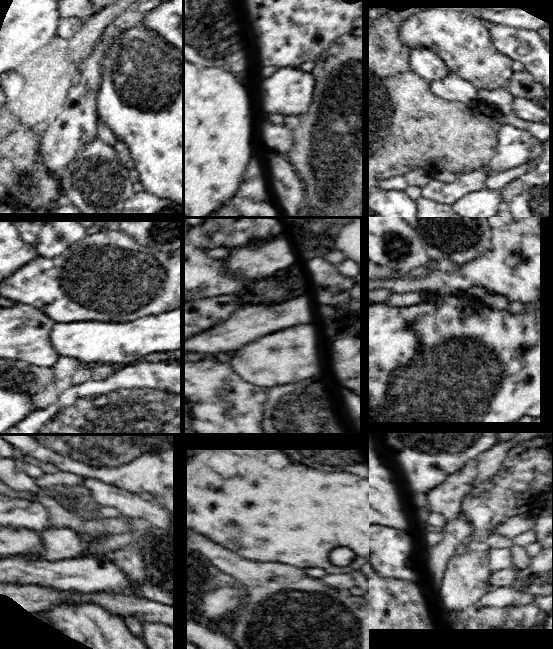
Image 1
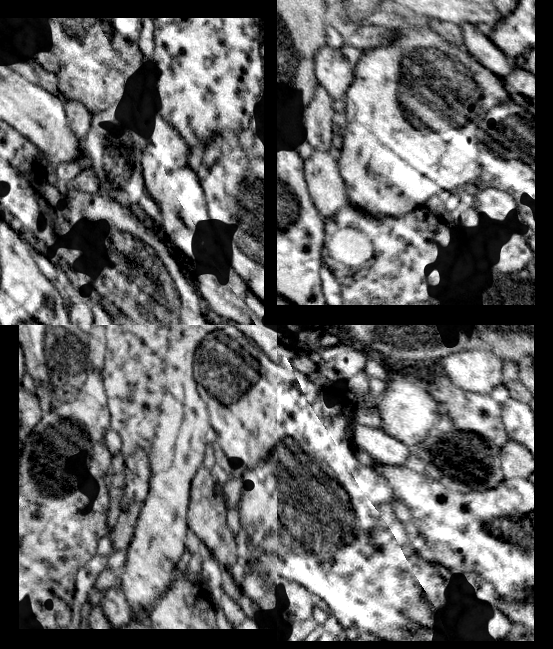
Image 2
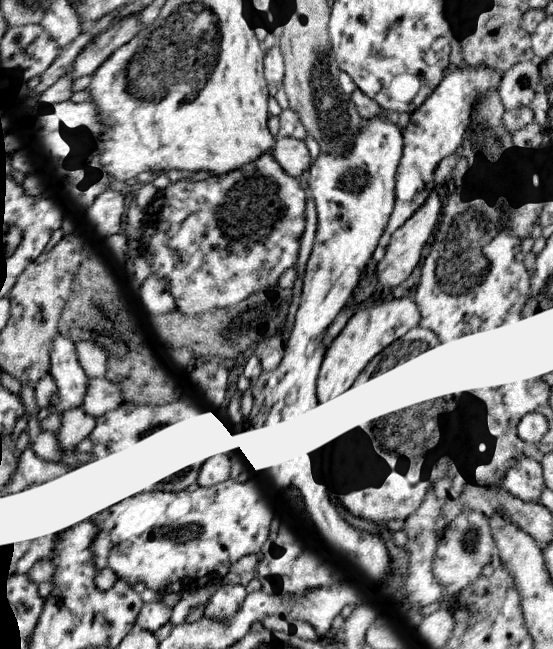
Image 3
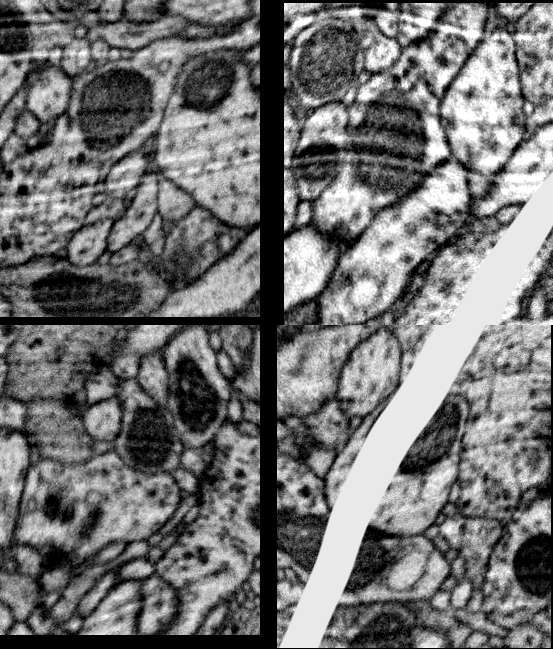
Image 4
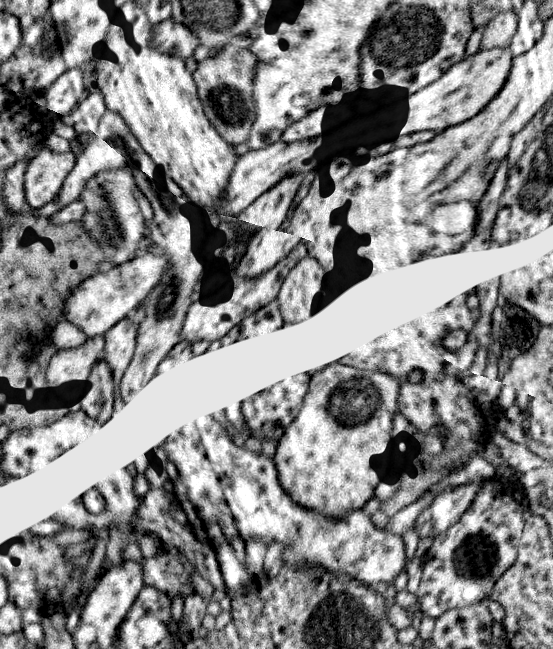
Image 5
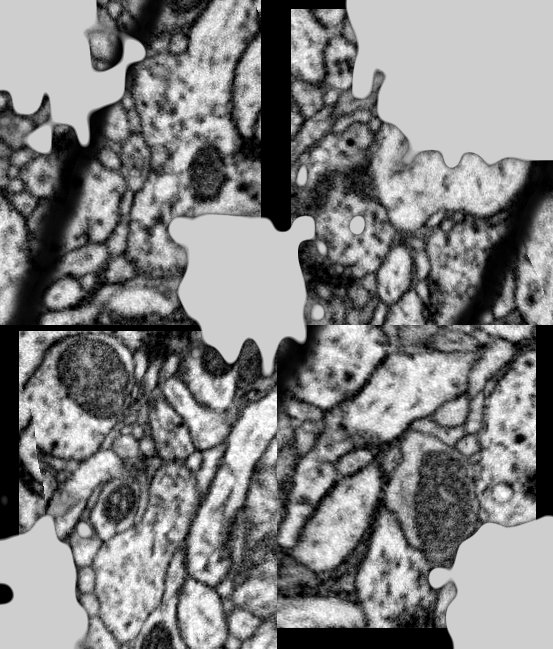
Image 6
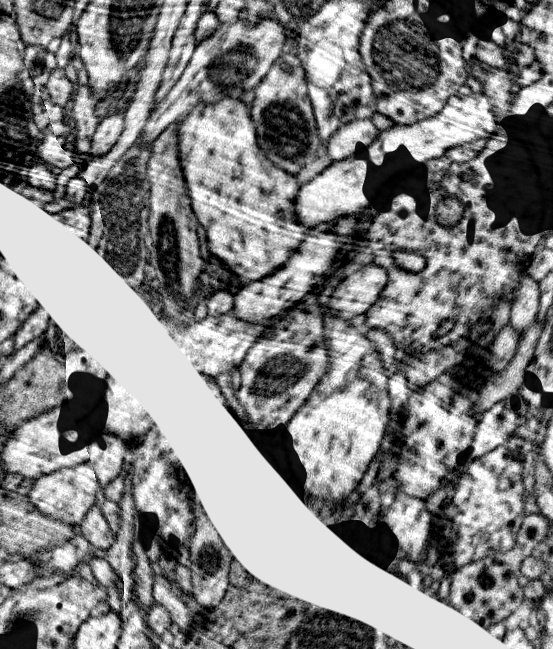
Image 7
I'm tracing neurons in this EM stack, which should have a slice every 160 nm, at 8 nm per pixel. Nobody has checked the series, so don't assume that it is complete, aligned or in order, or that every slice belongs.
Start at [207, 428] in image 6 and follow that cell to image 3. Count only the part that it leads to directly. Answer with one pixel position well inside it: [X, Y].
[551, 465]

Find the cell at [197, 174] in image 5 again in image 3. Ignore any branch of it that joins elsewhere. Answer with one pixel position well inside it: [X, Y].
[191, 94]

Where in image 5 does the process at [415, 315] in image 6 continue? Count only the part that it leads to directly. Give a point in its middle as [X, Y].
[46, 172]

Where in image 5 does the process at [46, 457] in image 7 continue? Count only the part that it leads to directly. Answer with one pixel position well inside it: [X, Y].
[109, 297]

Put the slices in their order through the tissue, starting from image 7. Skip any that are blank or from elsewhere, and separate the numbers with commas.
7, 5, 4, 1, 2, 3, 6

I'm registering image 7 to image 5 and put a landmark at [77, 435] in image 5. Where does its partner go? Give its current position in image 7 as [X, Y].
[79, 550]

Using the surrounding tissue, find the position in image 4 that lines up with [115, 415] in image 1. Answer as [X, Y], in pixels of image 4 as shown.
[551, 274]

